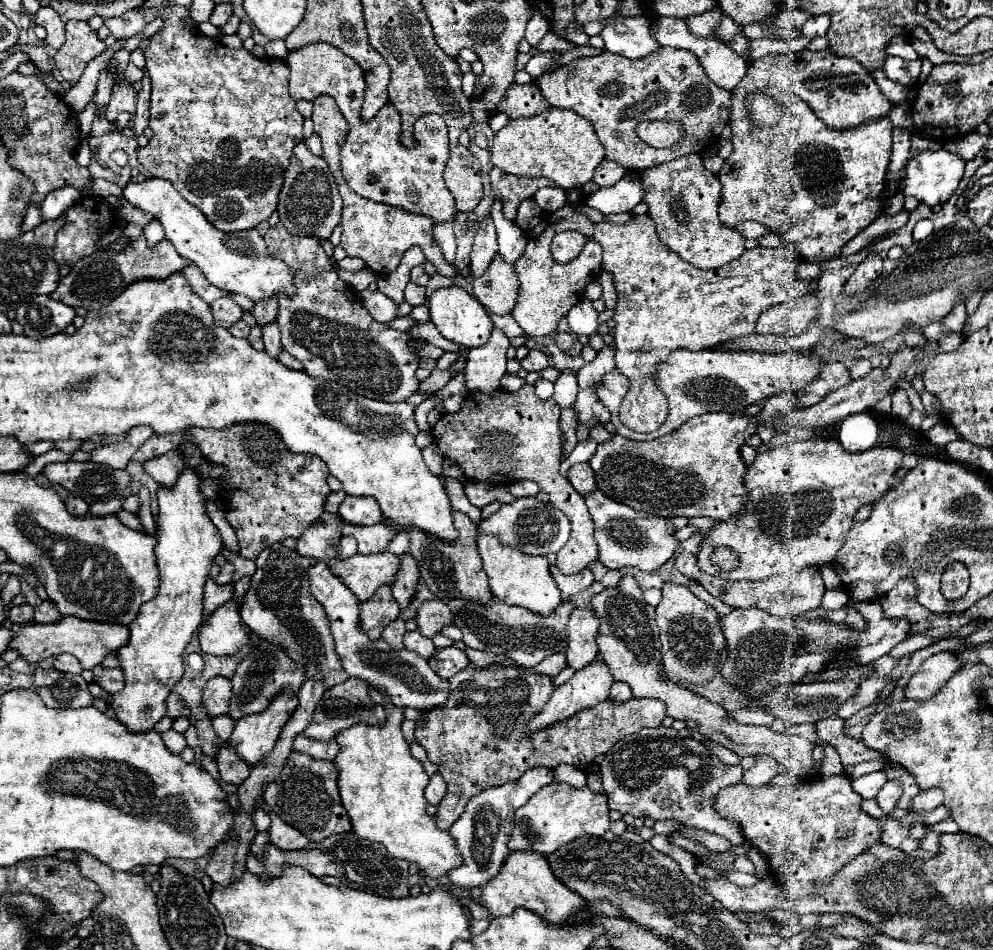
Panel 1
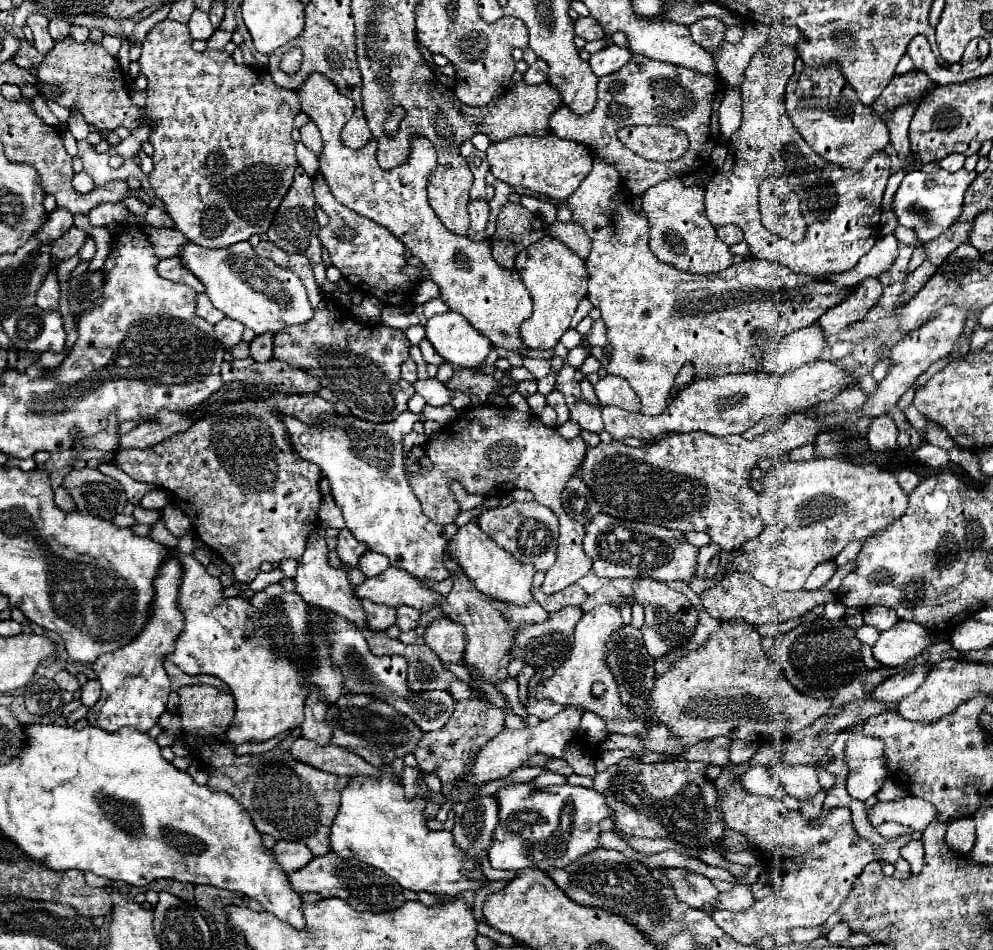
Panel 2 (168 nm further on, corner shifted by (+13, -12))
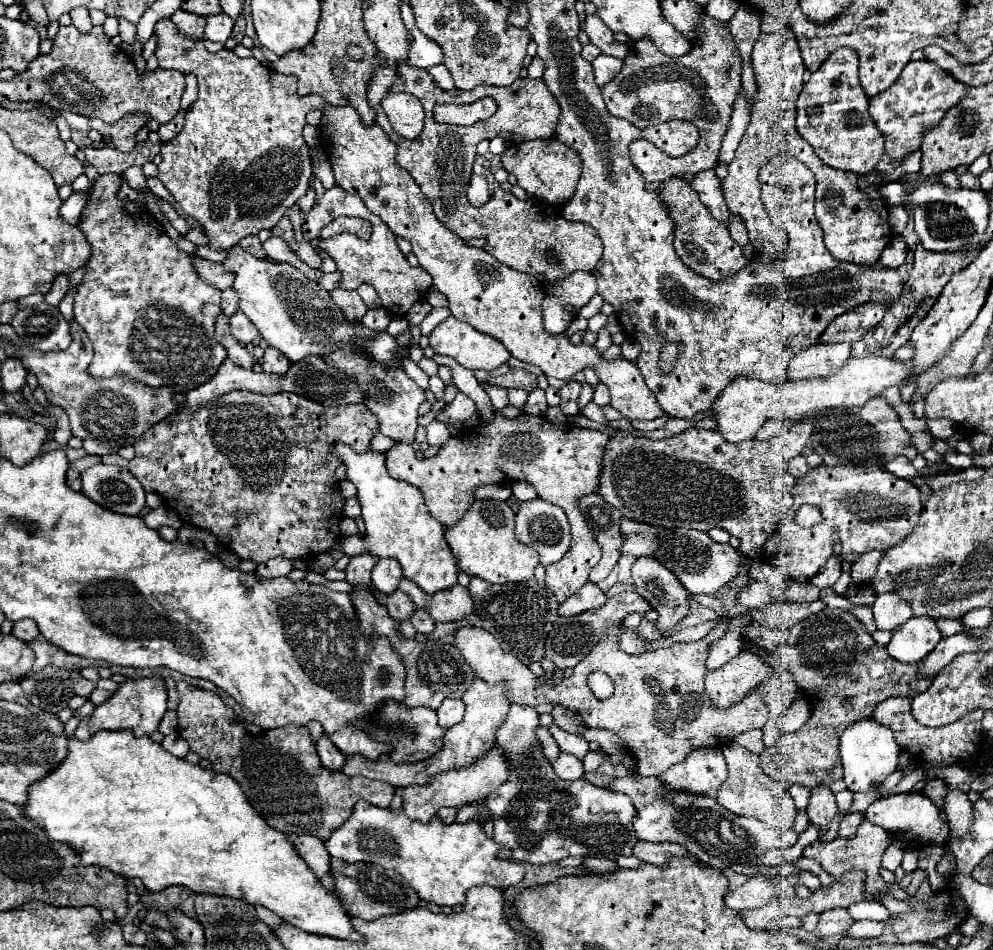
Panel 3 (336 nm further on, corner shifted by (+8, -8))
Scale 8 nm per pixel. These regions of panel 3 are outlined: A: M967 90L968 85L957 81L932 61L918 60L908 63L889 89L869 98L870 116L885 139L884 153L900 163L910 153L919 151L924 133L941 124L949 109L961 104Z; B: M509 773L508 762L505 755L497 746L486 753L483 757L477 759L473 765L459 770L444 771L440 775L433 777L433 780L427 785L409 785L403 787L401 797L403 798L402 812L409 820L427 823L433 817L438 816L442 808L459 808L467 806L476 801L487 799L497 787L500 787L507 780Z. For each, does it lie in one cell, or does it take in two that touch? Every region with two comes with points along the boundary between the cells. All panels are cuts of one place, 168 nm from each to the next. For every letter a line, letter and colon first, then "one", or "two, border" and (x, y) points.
A: one
B: one

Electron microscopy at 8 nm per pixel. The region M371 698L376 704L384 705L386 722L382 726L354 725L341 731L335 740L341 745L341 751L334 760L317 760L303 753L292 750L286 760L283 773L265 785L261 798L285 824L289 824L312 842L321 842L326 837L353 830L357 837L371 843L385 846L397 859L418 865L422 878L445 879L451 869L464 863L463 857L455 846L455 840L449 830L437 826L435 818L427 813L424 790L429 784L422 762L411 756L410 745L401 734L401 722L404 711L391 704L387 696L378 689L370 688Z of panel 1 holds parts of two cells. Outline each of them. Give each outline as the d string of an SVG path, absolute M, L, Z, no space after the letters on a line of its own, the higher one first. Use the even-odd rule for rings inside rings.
M370 688L370 694L376 704L384 705L387 716L384 725L358 724L335 736L335 740L341 745L341 751L334 759L339 768L339 794L353 833L356 833L360 839L385 846L397 859L405 859L408 863L418 865L422 878L429 876L432 879L445 879L451 869L460 867L464 863L464 859L456 849L455 840L449 830L440 829L435 818L427 813L428 802L425 800L424 790L429 784L430 777L422 762L411 756L410 745L401 734L404 711L393 706L387 696L379 693L378 689Z
M292 750L286 760L283 773L265 785L261 798L285 824L289 824L312 842L352 830L338 788L339 768L334 760L317 760Z

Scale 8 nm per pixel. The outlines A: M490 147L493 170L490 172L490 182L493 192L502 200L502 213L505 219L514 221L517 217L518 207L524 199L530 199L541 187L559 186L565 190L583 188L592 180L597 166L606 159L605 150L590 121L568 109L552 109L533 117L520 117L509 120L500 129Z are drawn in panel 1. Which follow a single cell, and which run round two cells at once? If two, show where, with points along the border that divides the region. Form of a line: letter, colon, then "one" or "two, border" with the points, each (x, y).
A: two, border (494, 166), (506, 172), (511, 172), (514, 175), (545, 177), (556, 185)

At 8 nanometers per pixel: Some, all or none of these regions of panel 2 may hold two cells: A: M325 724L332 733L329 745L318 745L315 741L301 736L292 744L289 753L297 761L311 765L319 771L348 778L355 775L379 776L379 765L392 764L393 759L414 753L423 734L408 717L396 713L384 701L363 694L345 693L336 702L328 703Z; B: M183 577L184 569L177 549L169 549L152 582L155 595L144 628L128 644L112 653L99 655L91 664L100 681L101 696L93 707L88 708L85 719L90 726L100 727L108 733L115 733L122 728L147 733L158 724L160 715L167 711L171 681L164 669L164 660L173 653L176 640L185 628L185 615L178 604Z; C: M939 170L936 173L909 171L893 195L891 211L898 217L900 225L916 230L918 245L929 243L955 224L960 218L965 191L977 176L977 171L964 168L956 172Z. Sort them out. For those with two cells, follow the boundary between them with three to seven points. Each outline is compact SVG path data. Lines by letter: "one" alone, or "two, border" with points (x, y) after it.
A: two, border (329, 745), (335, 745), (339, 748), (355, 752), (377, 767)
B: one
C: one

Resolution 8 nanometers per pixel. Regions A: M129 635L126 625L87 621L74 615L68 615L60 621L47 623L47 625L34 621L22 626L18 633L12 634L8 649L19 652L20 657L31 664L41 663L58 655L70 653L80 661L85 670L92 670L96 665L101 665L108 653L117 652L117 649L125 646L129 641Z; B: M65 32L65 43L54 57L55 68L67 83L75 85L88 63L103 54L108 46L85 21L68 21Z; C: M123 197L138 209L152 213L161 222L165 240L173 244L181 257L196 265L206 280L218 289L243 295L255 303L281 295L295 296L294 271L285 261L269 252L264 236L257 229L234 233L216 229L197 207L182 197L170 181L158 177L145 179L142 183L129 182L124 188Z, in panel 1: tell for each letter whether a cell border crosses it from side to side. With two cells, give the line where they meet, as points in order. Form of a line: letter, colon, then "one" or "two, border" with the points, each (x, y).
A: one
B: one
C: one

